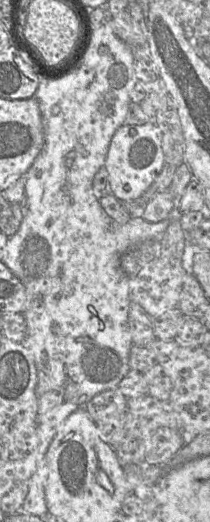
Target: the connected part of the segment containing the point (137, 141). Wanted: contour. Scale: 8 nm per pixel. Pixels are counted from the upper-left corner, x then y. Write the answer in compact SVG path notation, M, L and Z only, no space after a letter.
M154 122L124 123L114 133L109 144L105 164L108 172L108 189L123 203L143 201L144 193L150 188L165 164L165 155L161 145L160 130Z

